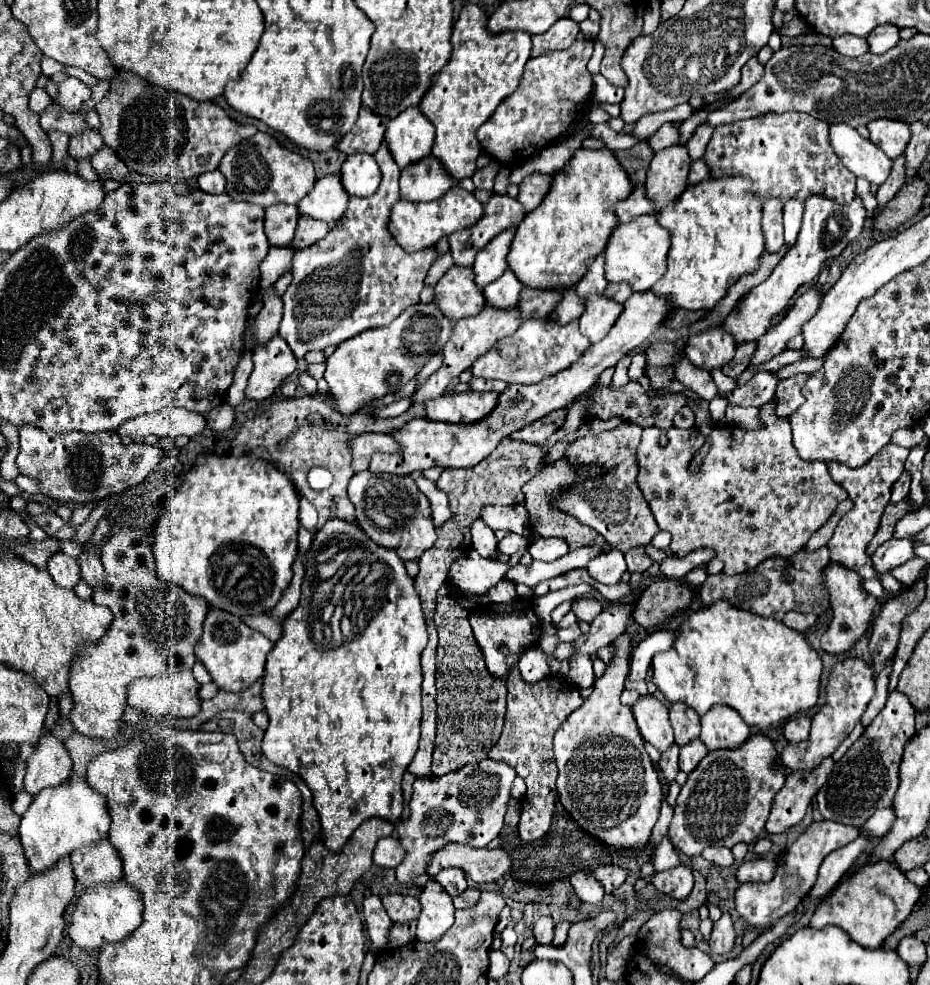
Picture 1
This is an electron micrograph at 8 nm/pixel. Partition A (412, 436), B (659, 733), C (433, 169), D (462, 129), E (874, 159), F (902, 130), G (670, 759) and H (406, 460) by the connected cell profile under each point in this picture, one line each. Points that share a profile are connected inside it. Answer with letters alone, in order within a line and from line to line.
A H
B
C
D
E
F
G

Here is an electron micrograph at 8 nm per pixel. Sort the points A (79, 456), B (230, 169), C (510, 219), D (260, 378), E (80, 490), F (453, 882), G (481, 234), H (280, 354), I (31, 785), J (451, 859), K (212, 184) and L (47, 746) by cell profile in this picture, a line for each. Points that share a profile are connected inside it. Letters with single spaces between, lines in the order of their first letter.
A E
B
C G
D H
F
I L
J
K

